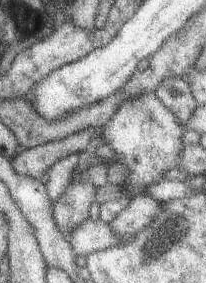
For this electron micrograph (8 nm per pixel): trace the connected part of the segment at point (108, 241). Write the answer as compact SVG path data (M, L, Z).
M88 219L88 221L80 223L74 231L70 231L70 235L66 239L68 239L68 245L70 245L74 257L84 257L88 253L124 245L124 243L132 241L134 237L136 237L134 233L118 235L108 227L108 223L102 223L98 219L96 221Z

